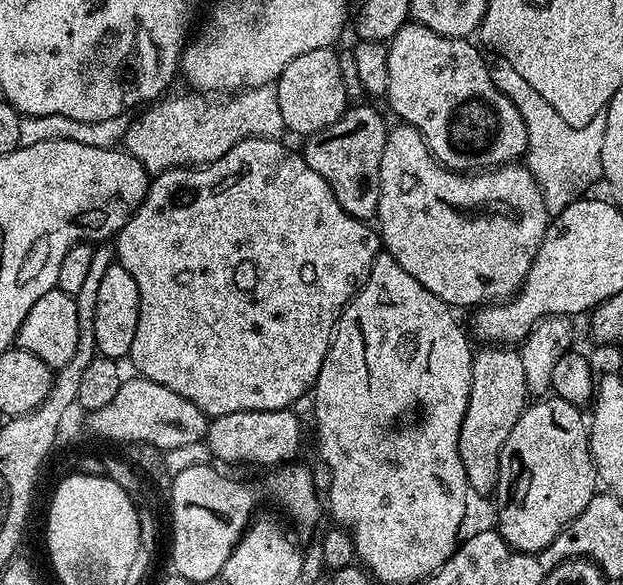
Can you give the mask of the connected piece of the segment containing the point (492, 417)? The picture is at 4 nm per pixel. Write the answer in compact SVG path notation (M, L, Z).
M484 345L472 356L470 377L470 401L466 405L466 417L462 417L462 429L458 437L458 453L462 457L462 469L466 469L466 481L473 492L491 496L496 489L500 472L500 454L514 421L524 412L529 398L526 373L522 369L519 350L508 345Z

